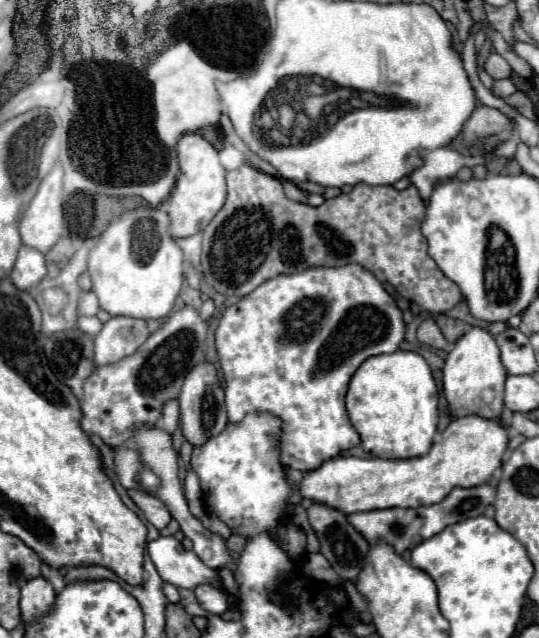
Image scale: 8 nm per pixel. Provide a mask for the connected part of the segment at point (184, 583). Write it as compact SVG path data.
M160 536L158 540L148 542L148 554L162 580L176 588L194 590L200 584L222 588L220 574L214 568L208 568L192 550L184 550L184 546L172 536Z

